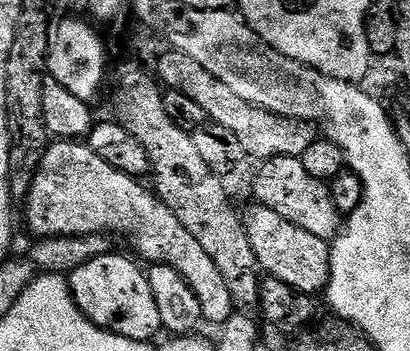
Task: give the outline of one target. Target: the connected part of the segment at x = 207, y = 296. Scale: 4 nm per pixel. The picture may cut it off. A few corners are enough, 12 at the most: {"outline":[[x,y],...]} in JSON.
{"outline":[[73,140],[48,143],[32,237],[120,236],[173,266],[208,325],[237,305],[148,185]]}

